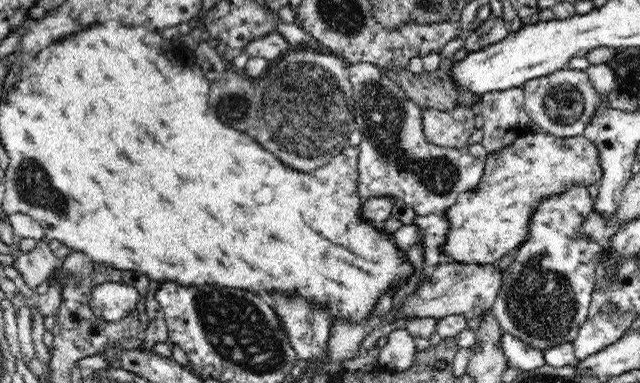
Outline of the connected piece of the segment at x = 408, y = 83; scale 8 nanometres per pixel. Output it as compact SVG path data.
M444 60L442 68L435 72L414 74L408 71L384 71L393 82L406 91L408 97L423 108L434 110L454 110L459 104L458 91L453 80L450 80L452 60Z

